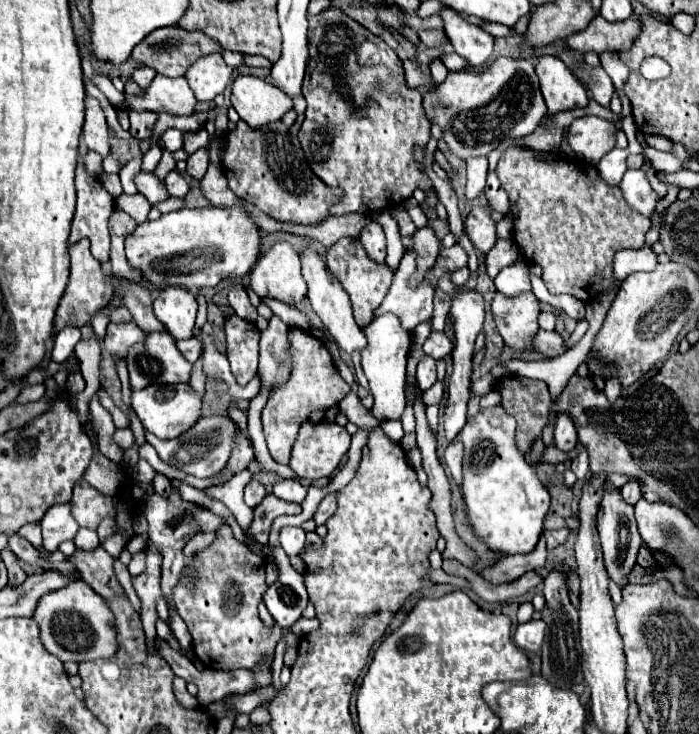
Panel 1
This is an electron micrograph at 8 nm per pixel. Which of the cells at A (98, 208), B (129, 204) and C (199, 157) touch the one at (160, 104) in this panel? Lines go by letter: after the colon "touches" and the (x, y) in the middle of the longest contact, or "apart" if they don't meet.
A: apart
B: apart
C: apart

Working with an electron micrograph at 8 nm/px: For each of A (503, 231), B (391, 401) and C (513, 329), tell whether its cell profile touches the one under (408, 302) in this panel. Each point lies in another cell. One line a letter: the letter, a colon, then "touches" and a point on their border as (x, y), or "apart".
A: apart
B: touches (398, 319)
C: apart

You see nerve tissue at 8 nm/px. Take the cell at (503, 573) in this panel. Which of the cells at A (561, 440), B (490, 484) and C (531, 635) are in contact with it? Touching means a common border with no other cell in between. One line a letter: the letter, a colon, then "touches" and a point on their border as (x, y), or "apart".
A: apart
B: touches (525, 553)
C: apart

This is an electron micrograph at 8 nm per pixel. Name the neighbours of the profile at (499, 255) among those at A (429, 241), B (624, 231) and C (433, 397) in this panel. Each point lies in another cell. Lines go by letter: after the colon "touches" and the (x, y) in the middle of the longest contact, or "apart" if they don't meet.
A: apart
B: touches (516, 245)
C: apart

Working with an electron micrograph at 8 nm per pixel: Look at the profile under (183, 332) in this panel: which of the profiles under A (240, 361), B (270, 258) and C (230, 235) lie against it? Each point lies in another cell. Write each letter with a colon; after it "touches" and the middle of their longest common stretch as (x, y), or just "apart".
A: apart
B: apart
C: touches (180, 287)

